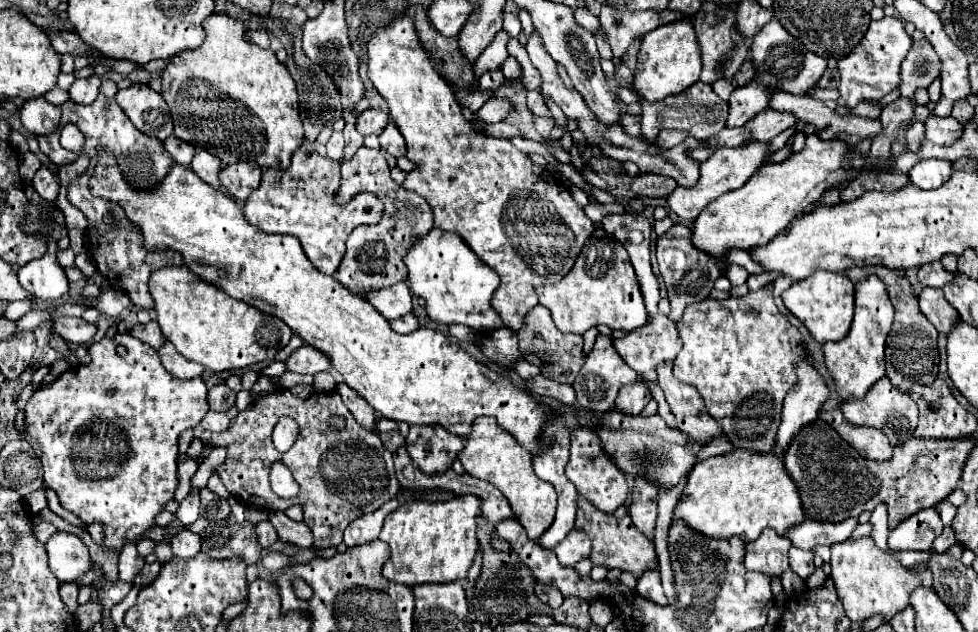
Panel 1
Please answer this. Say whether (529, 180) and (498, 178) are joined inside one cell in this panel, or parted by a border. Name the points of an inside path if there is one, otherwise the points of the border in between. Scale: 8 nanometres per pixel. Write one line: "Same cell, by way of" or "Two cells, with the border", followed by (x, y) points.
Same cell, by way of (515, 180)

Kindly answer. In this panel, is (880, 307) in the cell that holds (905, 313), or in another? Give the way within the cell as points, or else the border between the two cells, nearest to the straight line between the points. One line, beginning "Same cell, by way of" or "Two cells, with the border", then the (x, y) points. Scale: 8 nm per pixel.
Two cells, with the border (855, 285), (868, 276), (876, 275), (886, 285), (890, 302), (893, 304), (895, 310), (894, 321), (885, 343), (886, 377)

